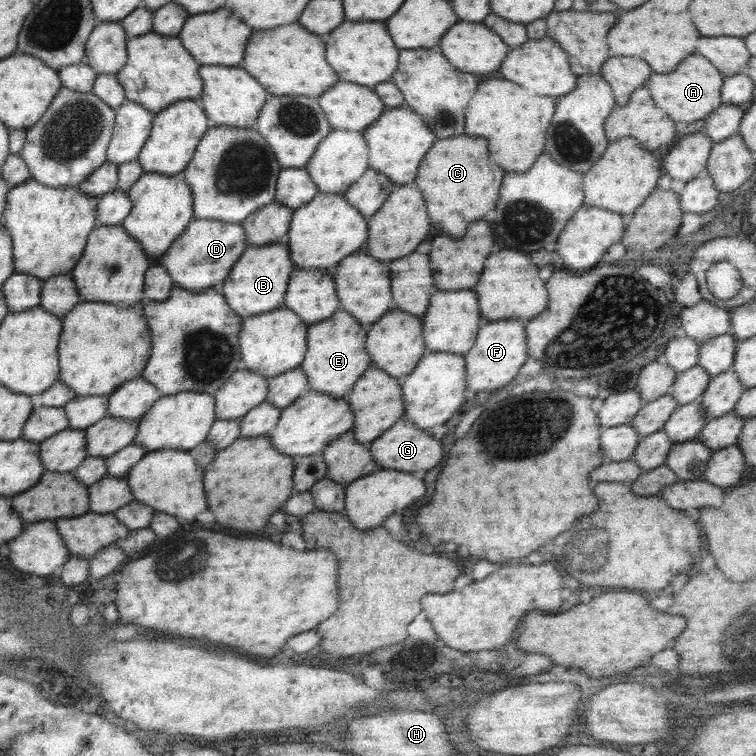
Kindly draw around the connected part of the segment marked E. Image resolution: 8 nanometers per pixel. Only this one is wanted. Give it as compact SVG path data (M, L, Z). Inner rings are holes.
M342 310L325 321L309 325L307 351L298 368L307 376L310 390L341 399L350 393L354 383L366 370L372 368L371 358L365 347L366 337L367 330L358 319Z

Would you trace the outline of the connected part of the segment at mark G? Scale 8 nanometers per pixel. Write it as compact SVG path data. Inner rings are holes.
M403 416L393 426L384 431L370 446L371 454L376 464L382 469L392 469L402 472L418 472L418 470L430 470L442 460L442 444L434 440L428 432L417 428L415 424Z

